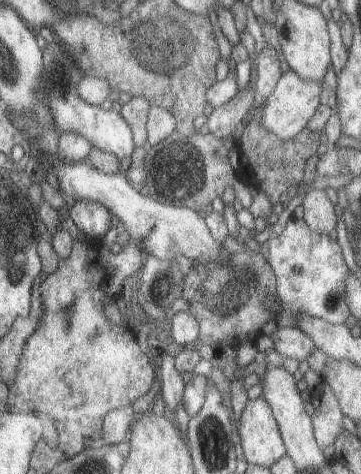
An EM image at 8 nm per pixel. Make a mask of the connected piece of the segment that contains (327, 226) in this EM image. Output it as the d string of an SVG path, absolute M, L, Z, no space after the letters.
M308 189L304 199L302 199L302 209L304 209L304 223L308 225L308 229L312 229L314 233L320 235L328 235L330 231L336 231L338 219L334 213L334 205L332 201L326 197L324 191L316 191L316 189Z

